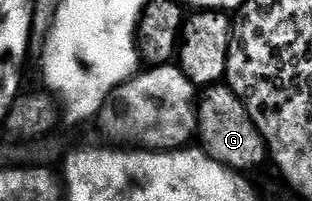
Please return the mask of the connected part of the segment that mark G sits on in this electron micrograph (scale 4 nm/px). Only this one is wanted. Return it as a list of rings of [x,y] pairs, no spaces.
[[[221,83],[205,88],[200,101],[201,117],[198,130],[202,148],[218,163],[227,165],[229,169],[237,171],[249,171],[248,169],[260,169],[269,160],[270,154],[264,137],[258,131],[254,119],[250,119],[250,111],[234,95],[234,91],[227,84]]]

